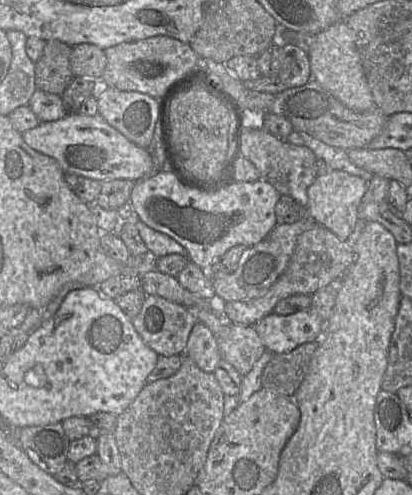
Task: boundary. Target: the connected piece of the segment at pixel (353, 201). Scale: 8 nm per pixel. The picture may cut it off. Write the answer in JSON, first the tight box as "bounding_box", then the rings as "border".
{"bounding_box":[307,170,368,240],"border":[[[329,170],[314,180],[307,189],[308,214],[315,222],[333,232],[340,240],[347,240],[358,220],[358,210],[367,191],[368,181],[341,170]]]}

